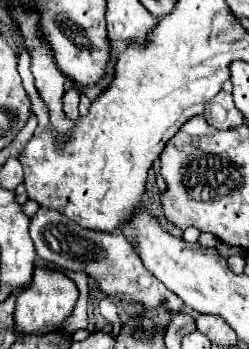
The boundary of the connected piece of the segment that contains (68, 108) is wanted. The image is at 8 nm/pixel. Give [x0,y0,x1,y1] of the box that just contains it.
[62,86,80,120]

